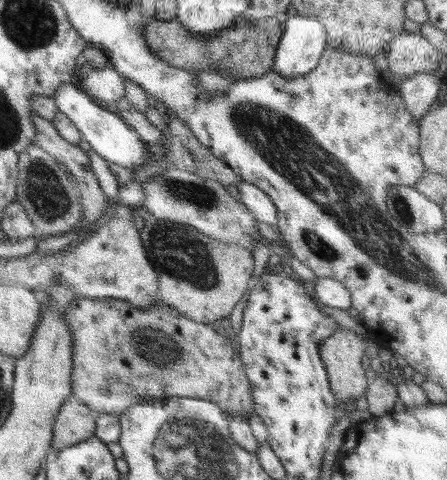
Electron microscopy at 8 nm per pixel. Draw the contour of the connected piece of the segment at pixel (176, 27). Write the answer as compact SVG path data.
M152 18L143 31L143 38L150 50L170 66L187 71L202 68L232 71L236 80L262 76L272 70L276 49L283 34L283 25L274 18L234 24L231 28L213 35L191 34L178 20L162 22Z

